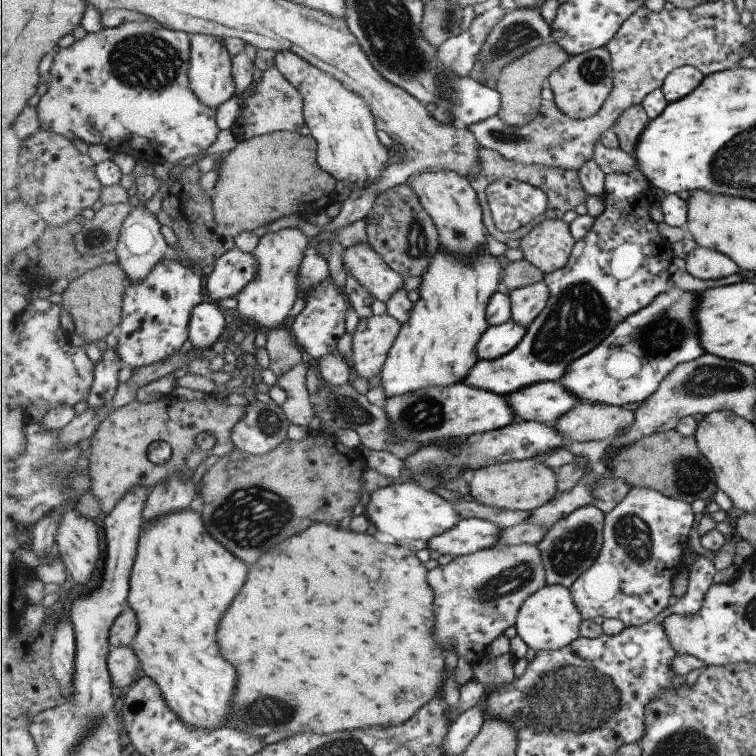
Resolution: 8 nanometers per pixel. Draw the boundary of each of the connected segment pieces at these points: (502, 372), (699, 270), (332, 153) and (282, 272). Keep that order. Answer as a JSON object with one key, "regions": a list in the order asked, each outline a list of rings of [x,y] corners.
{"regions":[[[[641,169],[605,176],[602,196],[605,208],[597,216],[591,233],[576,242],[566,268],[545,275],[543,282],[551,290],[547,309],[530,325],[526,338],[517,348],[494,360],[481,359],[471,370],[465,384],[507,396],[541,382],[561,381],[573,362],[598,348],[627,318],[650,306],[659,294],[671,288],[673,246],[651,218],[654,188]]],[[[698,246],[686,256],[686,271],[694,279],[712,280],[740,272],[739,266],[717,250]]],[[[280,51],[275,55],[275,67],[301,92],[303,101],[304,101],[304,118],[306,126],[310,129],[311,135],[317,140],[319,149],[318,149],[318,160],[319,167],[322,170],[325,170],[327,173],[330,173],[335,179],[339,181],[344,181],[349,183],[352,186],[352,190],[356,191],[357,189],[366,189],[369,185],[378,185],[378,184],[367,184],[367,182],[379,182],[382,180],[382,174],[386,172],[386,168],[392,164],[391,159],[391,150],[390,146],[381,143],[379,136],[377,136],[378,127],[376,126],[376,121],[374,114],[371,111],[370,104],[363,99],[362,95],[359,95],[356,91],[350,90],[350,87],[347,87],[343,82],[340,82],[336,77],[333,77],[327,72],[321,71],[318,67],[312,66],[306,59],[303,59],[299,54],[293,53],[292,51]]],[[[285,228],[277,232],[268,232],[263,235],[256,249],[253,251],[259,262],[259,273],[240,293],[236,300],[237,310],[243,319],[255,323],[259,331],[267,329],[267,333],[272,333],[273,329],[286,326],[291,308],[295,306],[297,300],[298,271],[309,238],[297,228]]]]}

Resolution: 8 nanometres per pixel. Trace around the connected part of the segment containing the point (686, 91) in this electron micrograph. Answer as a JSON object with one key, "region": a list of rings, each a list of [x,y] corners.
{"region":[[[686,65],[672,72],[662,87],[669,103],[675,103],[694,93],[706,81],[706,75],[698,67]]]}

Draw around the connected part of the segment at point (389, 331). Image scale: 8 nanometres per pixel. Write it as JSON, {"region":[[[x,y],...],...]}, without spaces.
{"region":[[[389,312],[360,322],[354,335],[351,359],[351,364],[359,376],[369,380],[383,373],[390,351],[402,333],[402,326]]]}

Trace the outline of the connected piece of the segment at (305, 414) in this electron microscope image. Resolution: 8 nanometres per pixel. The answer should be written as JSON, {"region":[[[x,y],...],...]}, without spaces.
{"region":[[[307,359],[299,362],[288,374],[276,379],[276,385],[285,390],[288,400],[283,408],[293,425],[309,426],[313,420],[314,405],[307,392],[307,372],[310,364]]]}

